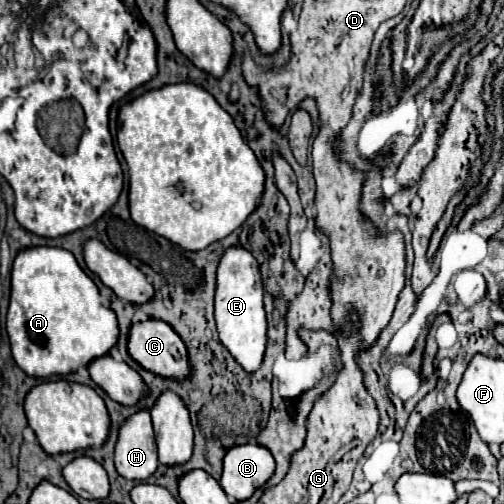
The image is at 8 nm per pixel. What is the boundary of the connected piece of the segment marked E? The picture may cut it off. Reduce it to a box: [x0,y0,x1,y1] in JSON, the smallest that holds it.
[215,247,267,373]

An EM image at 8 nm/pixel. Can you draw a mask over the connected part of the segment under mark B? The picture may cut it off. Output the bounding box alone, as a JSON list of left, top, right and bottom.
[221,445,275,501]

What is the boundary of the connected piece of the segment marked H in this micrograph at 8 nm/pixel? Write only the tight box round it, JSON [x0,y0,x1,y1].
[115,411,157,481]

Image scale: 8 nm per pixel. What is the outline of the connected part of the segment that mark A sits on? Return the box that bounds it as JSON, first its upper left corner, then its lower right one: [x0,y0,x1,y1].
[7,247,119,379]

